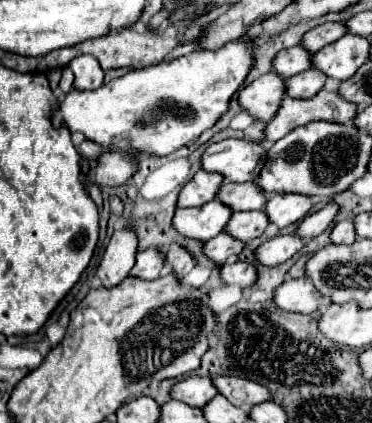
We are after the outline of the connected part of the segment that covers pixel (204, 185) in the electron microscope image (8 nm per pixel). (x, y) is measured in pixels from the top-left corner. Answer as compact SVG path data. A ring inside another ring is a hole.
M199 170L183 188L177 200L179 208L187 208L187 206L201 206L205 202L211 202L215 198L215 192L219 192L223 184L223 176L219 176L217 172L205 172Z

